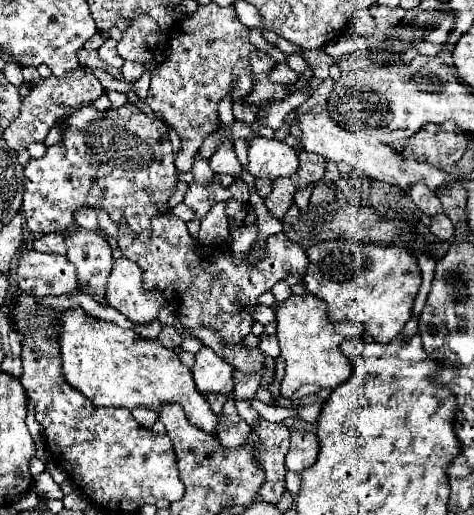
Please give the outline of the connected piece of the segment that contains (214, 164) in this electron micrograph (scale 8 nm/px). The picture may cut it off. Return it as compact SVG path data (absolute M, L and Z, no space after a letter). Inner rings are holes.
M226 141L209 160L211 170L215 174L227 173L233 177L241 174L242 167L234 152L234 142Z

